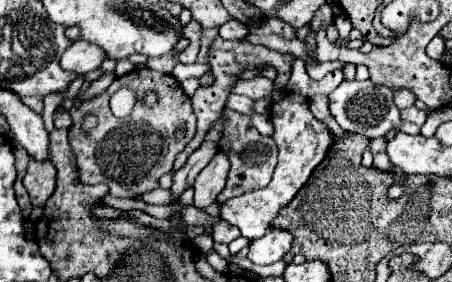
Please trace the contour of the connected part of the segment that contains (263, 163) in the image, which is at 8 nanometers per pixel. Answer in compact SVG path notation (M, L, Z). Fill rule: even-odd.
M222 110L222 114L224 114L224 132L220 132L220 148L218 150L226 152L226 156L230 160L230 172L228 172L226 188L218 194L220 204L224 204L226 200L230 200L234 196L242 196L246 192L268 186L272 180L272 172L276 168L276 156L278 156L278 148L276 148L274 140L268 136L262 136L252 126L250 116L238 114L234 110Z

